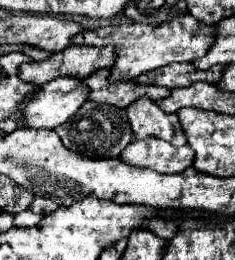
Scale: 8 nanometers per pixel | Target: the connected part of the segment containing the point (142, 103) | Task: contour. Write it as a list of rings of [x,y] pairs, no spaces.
[[[139,98],[127,108],[127,118],[137,134],[137,138],[157,136],[161,140],[171,142],[173,146],[185,146],[185,134],[177,120],[177,114],[167,114],[157,108],[151,98]]]

